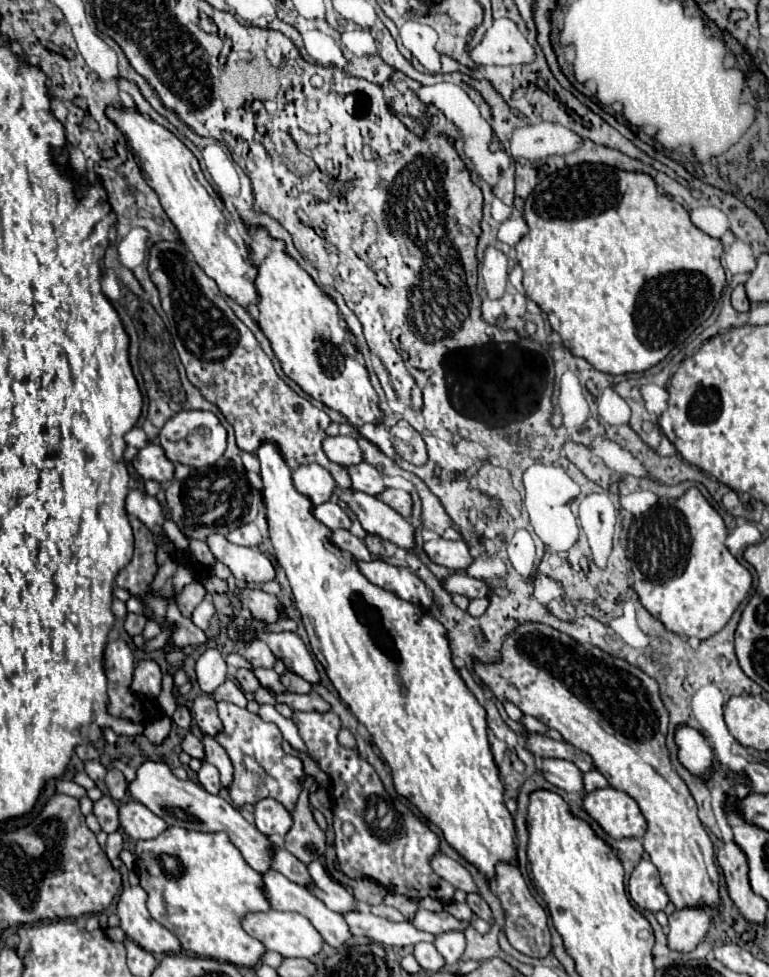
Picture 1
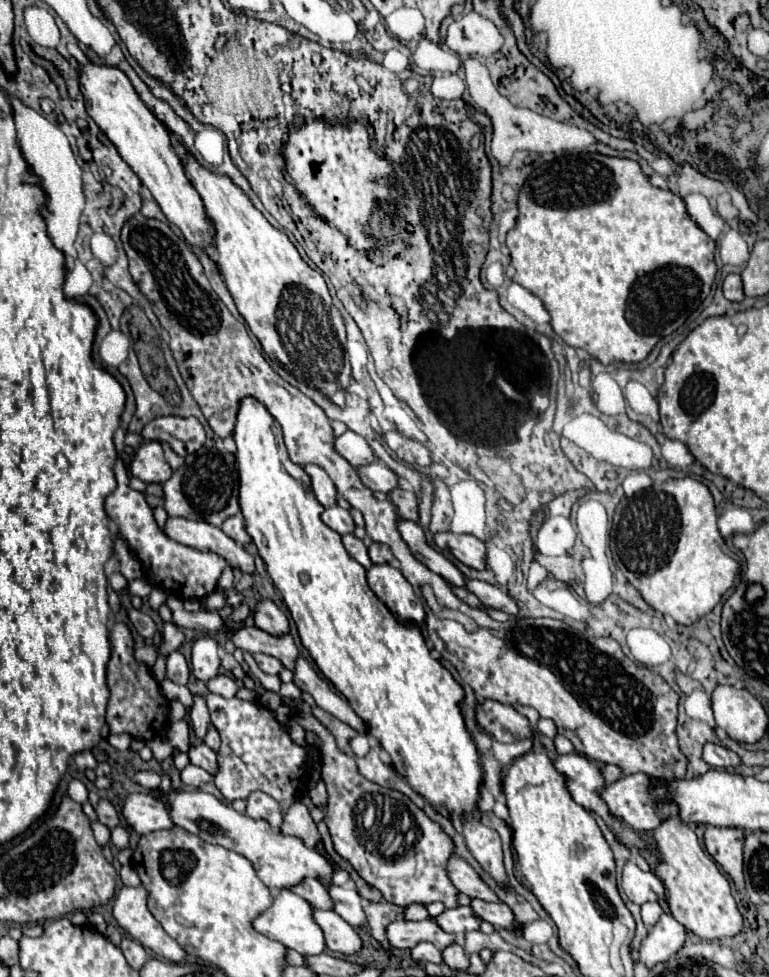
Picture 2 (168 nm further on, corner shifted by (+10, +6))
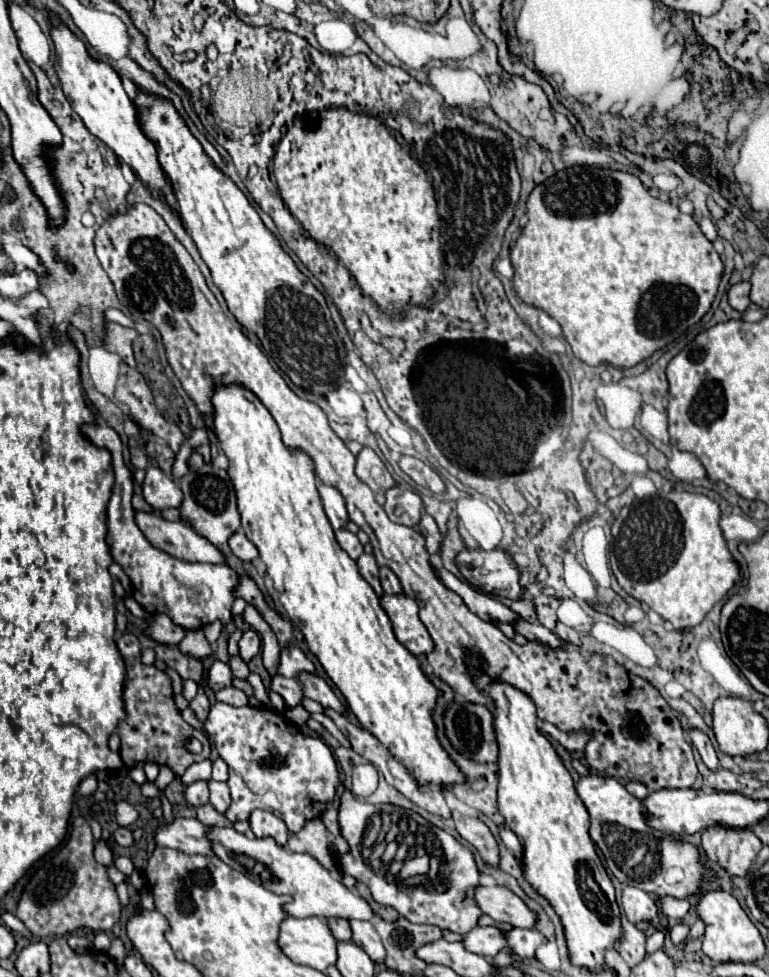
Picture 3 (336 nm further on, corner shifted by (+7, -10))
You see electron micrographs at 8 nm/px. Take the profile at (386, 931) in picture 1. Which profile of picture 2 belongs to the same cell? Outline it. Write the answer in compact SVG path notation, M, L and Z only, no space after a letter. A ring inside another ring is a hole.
M425 918L421 922L393 922L387 926L387 940L393 948L415 948L419 942L431 942L439 950L457 942L453 934L441 930L437 924L433 924L431 918Z

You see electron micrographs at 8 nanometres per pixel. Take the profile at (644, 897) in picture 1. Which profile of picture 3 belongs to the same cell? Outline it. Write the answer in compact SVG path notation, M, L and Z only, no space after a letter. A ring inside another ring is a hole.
M626 886L624 892L622 892L622 908L624 908L624 914L628 916L628 920L632 924L636 922L642 922L642 920L654 920L658 916L658 906L656 906L656 900L636 888L636 886Z

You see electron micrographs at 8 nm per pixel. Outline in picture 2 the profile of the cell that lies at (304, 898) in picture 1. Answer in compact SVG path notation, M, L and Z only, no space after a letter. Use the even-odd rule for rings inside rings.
M313 910L313 916L315 916L315 922L321 926L321 930L325 932L327 948L331 952L353 956L361 950L363 942L361 942L359 932L353 926L349 926L337 912Z

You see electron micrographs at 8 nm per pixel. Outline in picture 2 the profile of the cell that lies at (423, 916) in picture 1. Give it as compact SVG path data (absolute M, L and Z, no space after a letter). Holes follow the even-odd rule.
M459 906L459 908L453 908L453 910L445 910L441 916L433 918L445 932L451 932L451 934L457 934L457 936L463 936L465 932L473 932L473 930L479 930L481 926L481 918L473 912L471 906Z

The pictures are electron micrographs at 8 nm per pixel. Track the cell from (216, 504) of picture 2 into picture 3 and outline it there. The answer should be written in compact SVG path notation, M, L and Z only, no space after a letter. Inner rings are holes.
M202 466L196 472L188 472L180 478L180 490L184 500L180 504L180 518L190 524L200 536L210 540L214 546L224 544L234 532L240 530L240 514L236 508L236 492L228 478L228 472L216 466Z

